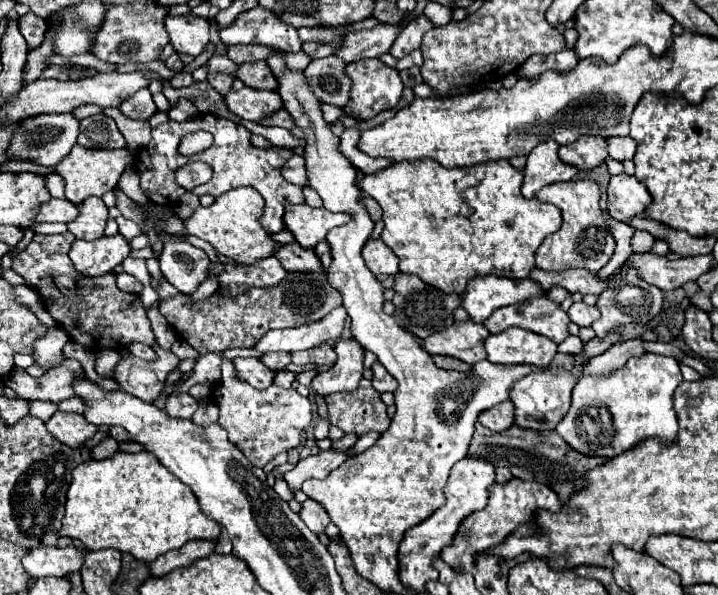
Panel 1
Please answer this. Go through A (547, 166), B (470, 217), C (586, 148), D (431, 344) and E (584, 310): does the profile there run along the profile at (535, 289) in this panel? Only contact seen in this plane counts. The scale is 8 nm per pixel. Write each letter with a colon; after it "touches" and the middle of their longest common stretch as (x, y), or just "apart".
A: apart
B: touches (493, 274)
C: apart
D: touches (475, 322)
E: apart

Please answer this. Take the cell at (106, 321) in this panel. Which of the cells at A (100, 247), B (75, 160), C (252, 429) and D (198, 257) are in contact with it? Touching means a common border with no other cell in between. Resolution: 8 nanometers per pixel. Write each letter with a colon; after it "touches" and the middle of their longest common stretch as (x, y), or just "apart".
A: touches (78, 270)
B: apart
C: apart
D: apart

